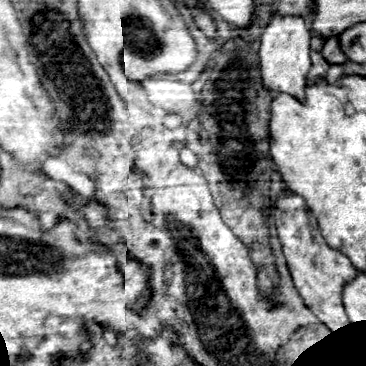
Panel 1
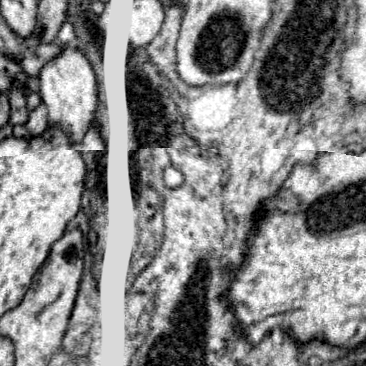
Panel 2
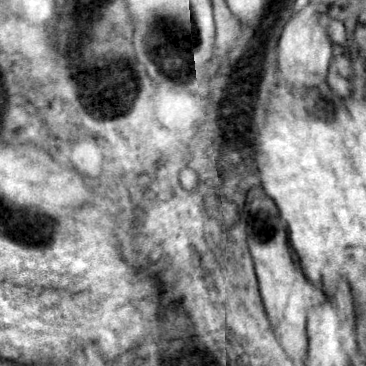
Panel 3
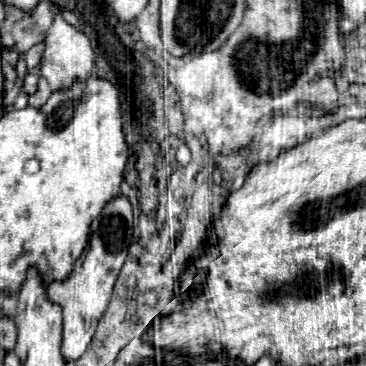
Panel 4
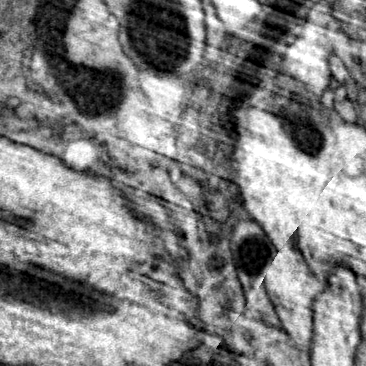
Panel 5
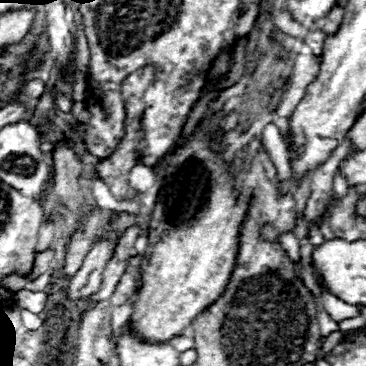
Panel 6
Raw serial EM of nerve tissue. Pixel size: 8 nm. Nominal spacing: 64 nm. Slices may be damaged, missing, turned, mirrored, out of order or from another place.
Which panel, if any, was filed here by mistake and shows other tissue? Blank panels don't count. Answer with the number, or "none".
6

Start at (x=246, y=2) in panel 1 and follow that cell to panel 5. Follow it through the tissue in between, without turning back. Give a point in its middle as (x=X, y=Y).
(x=235, y=5)

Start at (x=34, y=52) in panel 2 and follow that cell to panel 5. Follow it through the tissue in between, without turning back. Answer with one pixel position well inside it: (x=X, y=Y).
(x=341, y=75)

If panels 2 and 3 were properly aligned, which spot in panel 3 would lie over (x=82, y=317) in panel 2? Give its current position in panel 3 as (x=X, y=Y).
(x=252, y=299)

